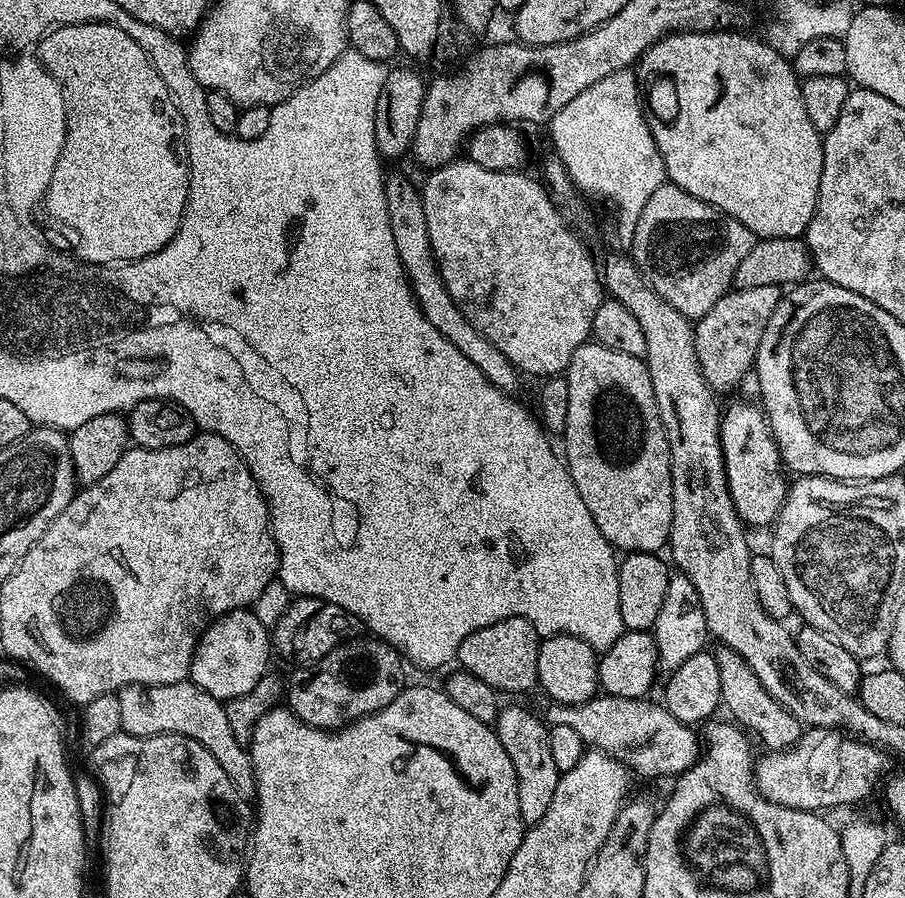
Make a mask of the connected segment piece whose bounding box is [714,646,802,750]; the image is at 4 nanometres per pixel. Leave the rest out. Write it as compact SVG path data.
M720 646L715 649L714 655L718 662L718 678L722 682L720 691L721 705L726 709L733 721L739 727L747 730L749 733L756 732L756 736L765 745L768 750L779 750L789 748L793 742L799 738L802 731L802 725L790 710L783 708L779 702L772 697L770 690L758 682L758 674L750 670L750 666L734 650Z

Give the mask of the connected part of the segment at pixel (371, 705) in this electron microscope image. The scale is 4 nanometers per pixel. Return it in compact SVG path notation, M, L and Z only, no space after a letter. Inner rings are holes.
M371 634L363 635L356 636L353 640L341 639L340 643L330 648L321 660L291 669L292 677L287 677L286 680L286 704L299 720L315 728L345 728L353 720L361 720L364 716L390 706L390 702L394 702L394 698L398 698L398 694L404 691L406 664L400 653L385 640Z

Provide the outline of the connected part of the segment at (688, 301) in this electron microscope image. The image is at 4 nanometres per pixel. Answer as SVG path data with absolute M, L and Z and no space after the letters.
M666 182L642 206L630 255L647 284L663 300L682 315L699 318L733 287L738 266L750 254L753 243L752 231L742 222Z

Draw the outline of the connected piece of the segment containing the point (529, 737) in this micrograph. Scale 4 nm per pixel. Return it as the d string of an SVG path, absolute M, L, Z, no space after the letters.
M512 704L509 708L508 705L501 707L494 725L497 738L506 754L510 754L510 762L514 762L514 774L518 778L518 810L528 826L538 823L542 814L546 814L550 798L554 798L554 786L558 786L562 775L554 766L554 758L550 758L549 725L541 717L540 720L530 709Z

